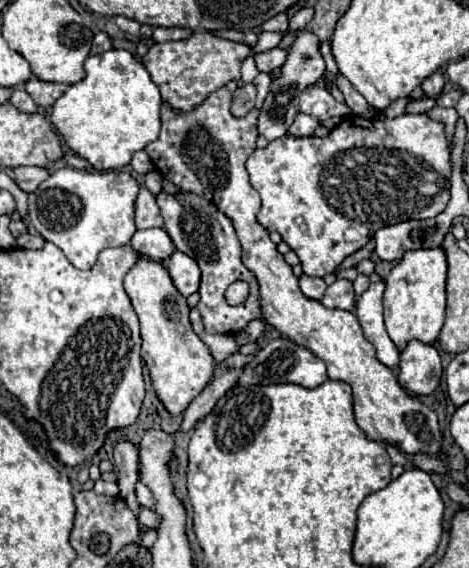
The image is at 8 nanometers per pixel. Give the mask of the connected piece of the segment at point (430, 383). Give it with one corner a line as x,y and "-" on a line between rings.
411,340
401,350
399,384
413,394
431,394
439,386
443,374
441,356
433,344

